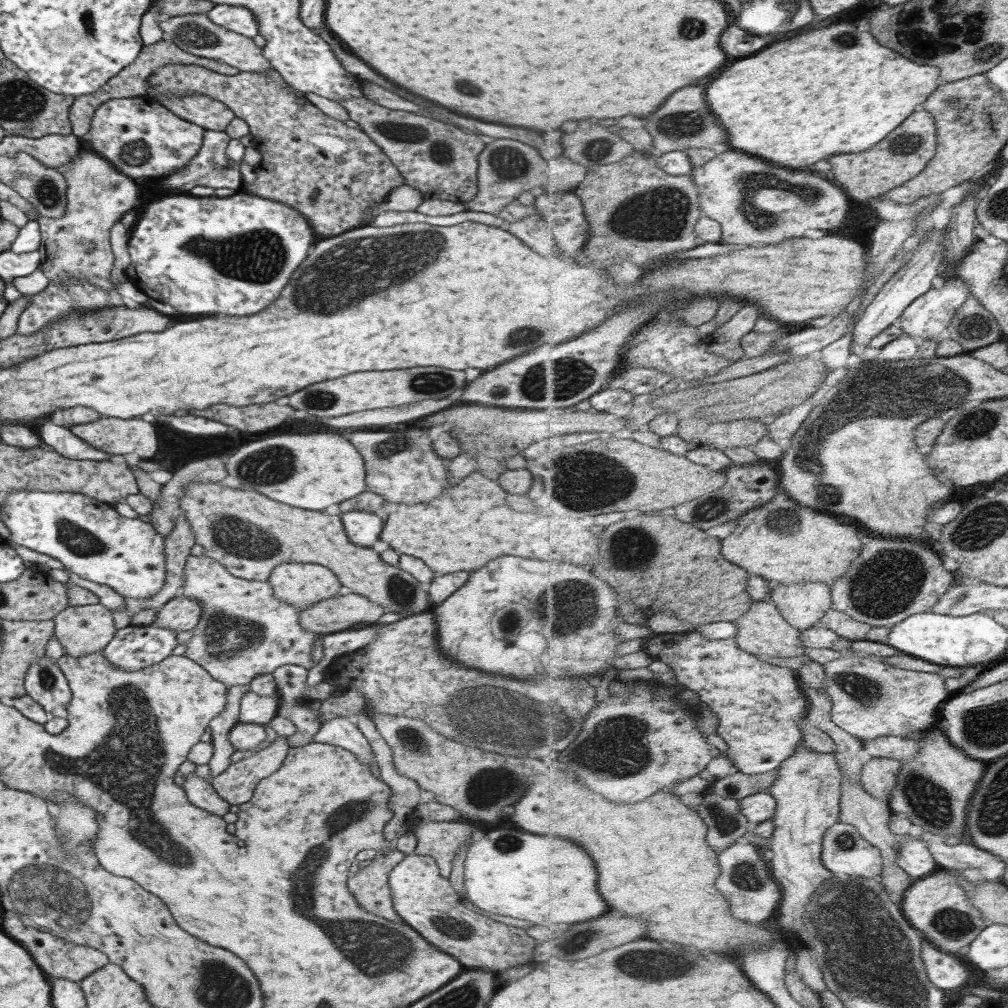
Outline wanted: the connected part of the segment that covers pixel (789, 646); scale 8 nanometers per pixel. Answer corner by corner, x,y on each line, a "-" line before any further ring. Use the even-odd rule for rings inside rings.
759,600
752,603
749,613
735,621
739,633
735,636
737,646
748,654
767,655
773,658
793,658
805,654
802,631
795,628
781,615
779,607
772,600

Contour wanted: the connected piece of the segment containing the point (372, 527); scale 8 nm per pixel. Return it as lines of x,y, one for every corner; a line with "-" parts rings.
349,511
339,513
347,538
355,546
373,546
384,521
373,512

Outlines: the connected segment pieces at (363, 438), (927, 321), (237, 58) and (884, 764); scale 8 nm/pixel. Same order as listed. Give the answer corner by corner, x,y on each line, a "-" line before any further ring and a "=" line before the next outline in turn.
413,428
413,430
401,430
401,432
395,432
395,430
389,430
389,432
353,432
347,440
363,456
367,490
382,496
385,502
401,504
429,502
449,490
450,484
455,484
448,479
447,464
449,460
438,457
432,447
431,439
427,437
427,429
=
959,276
945,280
942,288
931,288
900,316
898,326
919,341
937,338
947,329
960,306
972,294
=
206,13
173,16
158,22
158,25
166,39
189,54
219,61
243,72
260,73
271,67
262,55
262,50
251,41
251,38
213,24
=
873,757
863,768
861,784
864,789
873,797
889,803
903,771
903,762
886,757

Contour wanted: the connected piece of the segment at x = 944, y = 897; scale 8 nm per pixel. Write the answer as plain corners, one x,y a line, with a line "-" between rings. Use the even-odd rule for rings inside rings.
939,868
931,875
916,880
906,890
901,907
908,921
927,936
928,943
945,952
959,952
987,927
983,913
974,907
967,885
955,870

